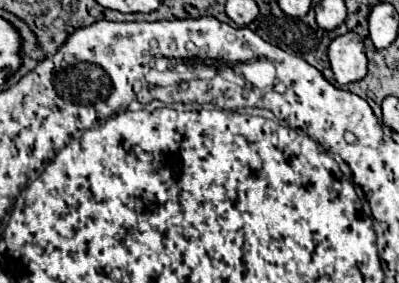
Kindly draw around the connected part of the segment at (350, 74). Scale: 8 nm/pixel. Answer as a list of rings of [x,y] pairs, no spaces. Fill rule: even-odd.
[[[346,32],[328,46],[328,60],[338,84],[350,84],[366,76],[366,54],[358,34]]]

